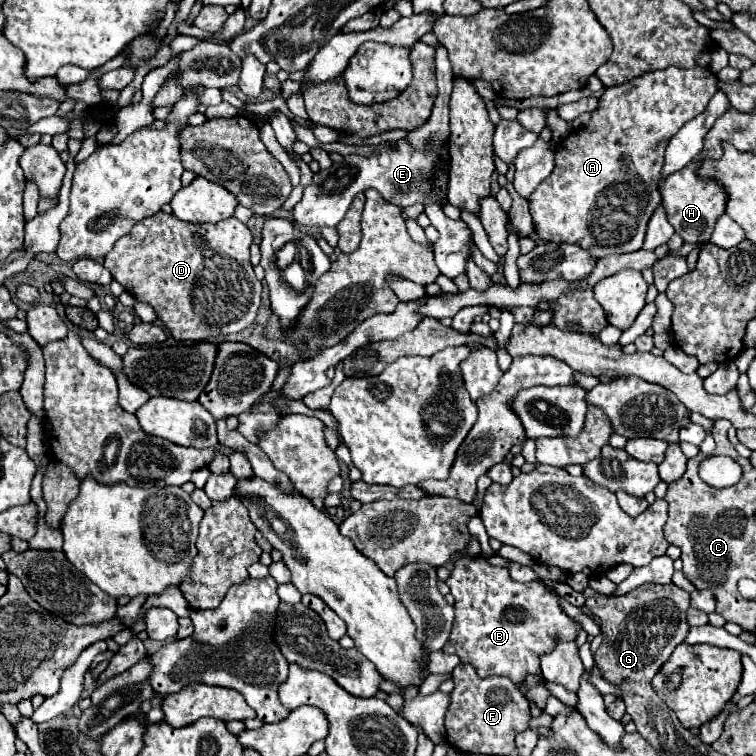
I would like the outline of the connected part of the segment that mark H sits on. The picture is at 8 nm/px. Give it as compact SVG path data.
M690 162L686 168L670 174L660 182L660 194L662 194L662 204L668 216L668 222L674 226L676 234L682 236L684 242L688 244L704 244L708 242L716 220L724 214L726 206L726 192L720 188L720 184L712 180L698 180L696 178L696 164Z

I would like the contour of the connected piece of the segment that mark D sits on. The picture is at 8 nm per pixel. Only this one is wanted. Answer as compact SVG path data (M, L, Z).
M158 212L140 220L114 244L114 248L104 256L104 268L108 268L112 278L136 300L150 304L176 340L204 342L216 336L240 332L256 320L262 284L250 264L250 244L252 232L236 218L216 224L188 224L174 214Z

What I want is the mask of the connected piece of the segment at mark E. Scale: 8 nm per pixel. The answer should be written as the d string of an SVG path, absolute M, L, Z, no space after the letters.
M404 140L398 142L398 148L382 148L370 156L346 156L342 162L334 162L328 170L320 170L314 174L312 182L304 188L302 200L292 210L292 220L296 226L306 230L320 230L324 226L336 226L348 212L356 194L376 188L384 200L406 208L416 202L426 204L426 196L434 202L440 202L438 194L430 186L430 174L434 170L434 158L424 156Z

